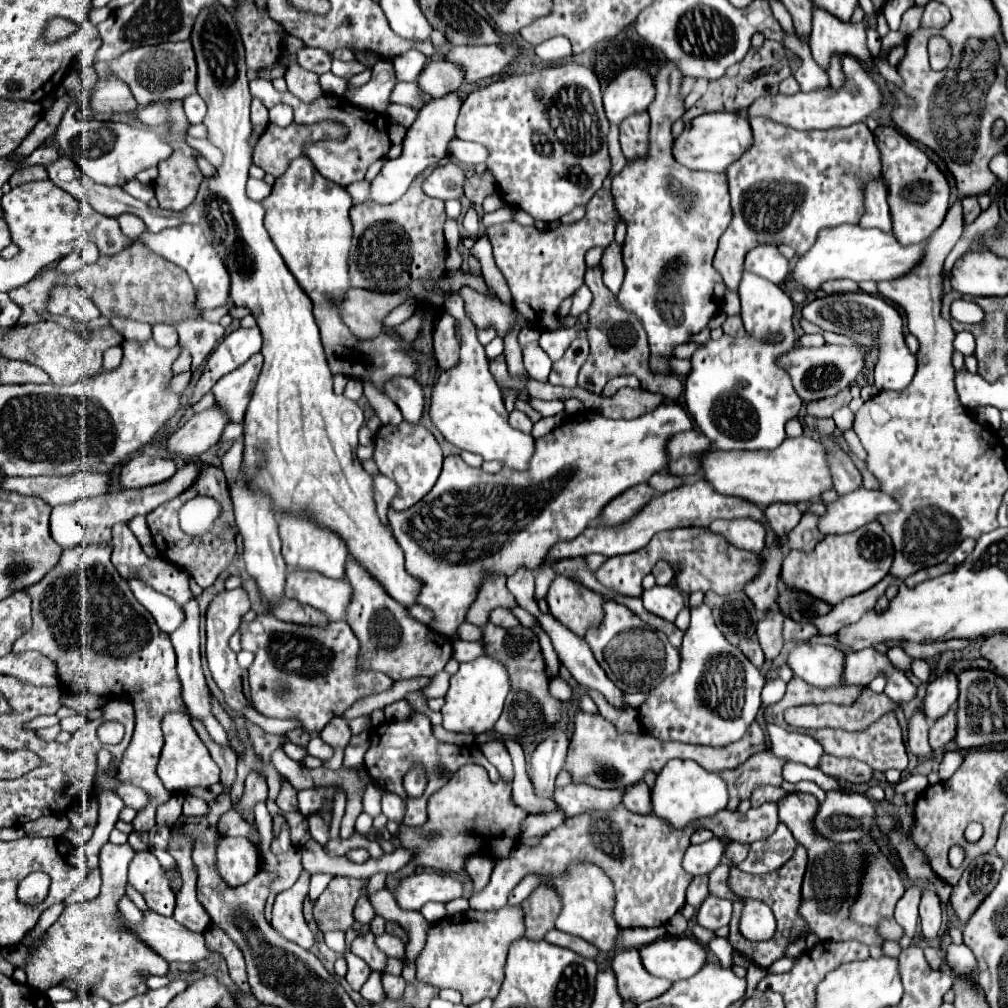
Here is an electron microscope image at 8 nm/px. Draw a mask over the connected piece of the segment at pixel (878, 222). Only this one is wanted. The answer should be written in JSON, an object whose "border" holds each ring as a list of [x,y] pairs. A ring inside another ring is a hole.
{"border":[[[878,175],[866,183],[866,189],[864,189],[866,211],[860,219],[862,227],[884,229],[886,233],[892,231],[892,217],[890,217],[886,197],[888,197],[888,191],[886,191],[886,183],[884,183],[882,175]]]}

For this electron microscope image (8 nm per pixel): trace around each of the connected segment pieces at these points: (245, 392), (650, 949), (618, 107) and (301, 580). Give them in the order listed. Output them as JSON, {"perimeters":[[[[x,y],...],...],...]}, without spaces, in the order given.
{"perimeters":[[[[252,355],[244,365],[234,369],[232,373],[224,375],[214,387],[212,393],[216,397],[216,403],[232,417],[232,421],[244,419],[244,409],[250,401],[252,385],[256,383],[256,377],[262,369],[262,355]]],[[[666,937],[660,941],[654,941],[646,947],[640,947],[640,957],[648,973],[656,977],[672,979],[674,983],[680,979],[688,979],[694,973],[698,973],[708,963],[708,951],[704,945],[700,945],[694,937]]],[[[626,69],[604,91],[604,109],[612,125],[620,125],[626,117],[644,113],[654,101],[652,77],[642,69]]],[[[292,571],[286,577],[286,595],[322,611],[330,623],[346,621],[352,585],[346,579],[328,579],[316,571]]]]}

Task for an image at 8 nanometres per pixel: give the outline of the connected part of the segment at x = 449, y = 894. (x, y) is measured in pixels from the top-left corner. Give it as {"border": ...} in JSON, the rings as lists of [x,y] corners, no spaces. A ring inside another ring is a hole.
{"border":[[[426,871],[416,877],[406,877],[404,885],[400,885],[400,893],[396,893],[396,901],[402,909],[418,911],[422,905],[430,901],[448,903],[464,895],[464,883],[450,873]]]}

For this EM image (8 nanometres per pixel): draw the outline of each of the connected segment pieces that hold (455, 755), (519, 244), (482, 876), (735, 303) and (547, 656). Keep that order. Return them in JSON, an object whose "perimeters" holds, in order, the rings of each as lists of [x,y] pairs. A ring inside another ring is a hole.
{"perimeters":[[[[412,713],[408,719],[404,721],[386,721],[382,723],[380,727],[376,727],[372,731],[372,737],[370,737],[370,749],[366,751],[366,757],[364,757],[364,765],[372,777],[372,781],[380,787],[380,789],[390,789],[392,793],[400,795],[406,803],[406,813],[404,813],[404,819],[402,819],[402,825],[408,825],[408,827],[420,827],[424,825],[428,819],[426,815],[426,801],[428,801],[430,795],[434,791],[438,791],[454,773],[458,767],[462,767],[464,763],[476,763],[474,759],[474,753],[476,751],[470,751],[470,747],[458,747],[458,745],[452,745],[452,743],[442,743],[434,737],[432,733],[432,725],[428,721],[426,715],[420,715],[420,713]],[[412,765],[424,765],[426,767],[426,773],[428,773],[428,787],[424,791],[424,795],[420,799],[412,799],[406,795],[404,787],[402,787],[402,777],[404,773],[412,767]]],[[[600,189],[588,203],[584,219],[576,223],[560,223],[556,229],[538,231],[536,227],[524,227],[516,221],[488,227],[488,239],[494,247],[496,267],[502,271],[510,295],[512,307],[534,329],[558,329],[558,309],[566,297],[572,297],[584,283],[586,261],[584,255],[590,247],[608,247],[614,239],[614,225],[618,213],[612,205],[610,191]]],[[[472,855],[466,859],[464,871],[472,877],[474,891],[480,891],[482,887],[486,887],[490,873],[492,873],[492,867],[494,867],[494,861],[490,857],[484,857],[484,855]]],[[[726,289],[720,307],[726,311],[727,316],[732,315],[732,313],[740,313],[741,303],[740,297],[738,297],[738,291]]],[[[532,625],[530,629],[536,633],[536,637],[538,637],[538,641],[540,641],[540,649],[542,649],[542,655],[544,655],[544,669],[546,669],[546,677],[548,677],[548,679],[552,679],[552,677],[556,677],[556,675],[558,675],[558,665],[560,665],[560,661],[558,661],[558,657],[556,657],[556,653],[554,653],[554,649],[552,649],[552,643],[548,641],[548,635],[546,635],[538,625]]]]}

